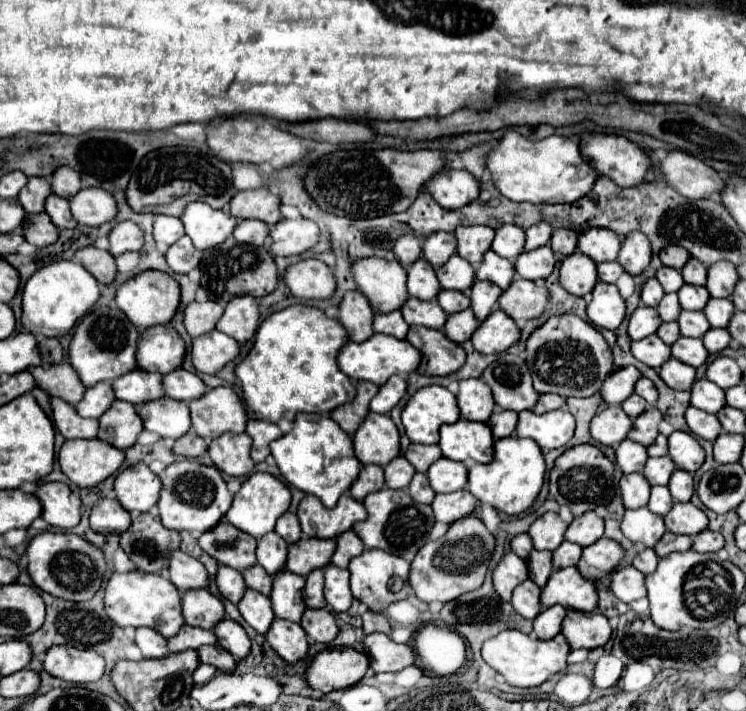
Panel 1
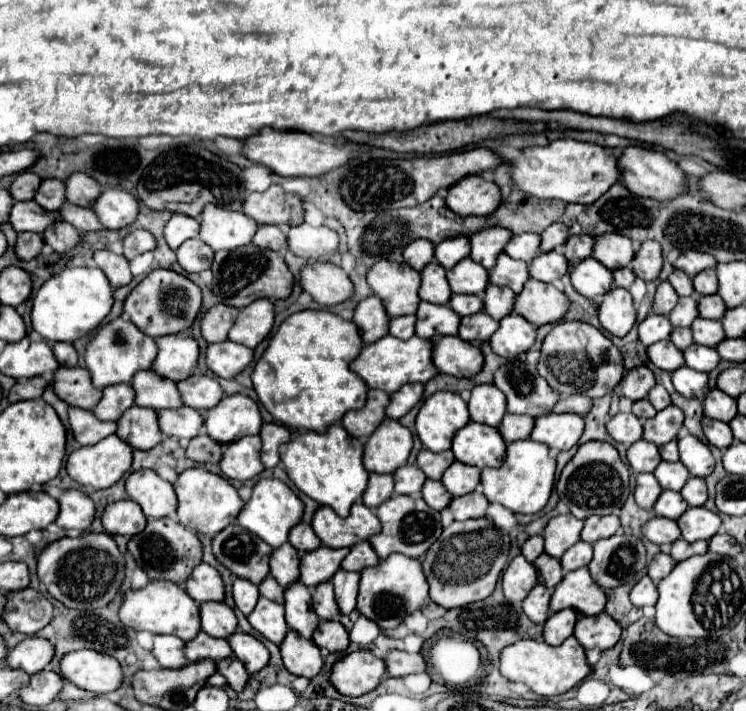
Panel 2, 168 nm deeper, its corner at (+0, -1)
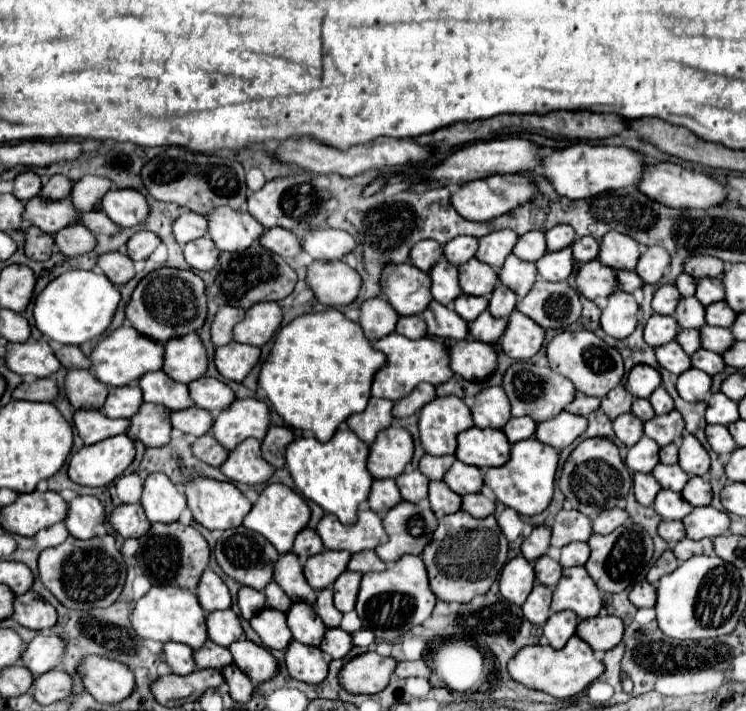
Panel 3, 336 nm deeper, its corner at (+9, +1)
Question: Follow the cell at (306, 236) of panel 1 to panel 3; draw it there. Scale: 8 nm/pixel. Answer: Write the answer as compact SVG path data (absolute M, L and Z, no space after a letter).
M313 229L303 237L303 249L321 261L337 261L357 247L357 239L341 229Z

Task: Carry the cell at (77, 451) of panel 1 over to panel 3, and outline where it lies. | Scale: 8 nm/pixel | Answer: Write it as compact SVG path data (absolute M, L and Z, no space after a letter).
M115 435L95 445L85 445L69 461L73 483L103 487L117 479L135 459L135 443L125 435Z

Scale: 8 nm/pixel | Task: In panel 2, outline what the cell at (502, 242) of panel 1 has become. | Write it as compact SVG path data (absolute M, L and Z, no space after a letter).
M536 233L512 235L512 239L504 247L504 253L510 255L512 259L530 263L530 259L534 259L538 255L538 243L540 243L540 235L536 235Z

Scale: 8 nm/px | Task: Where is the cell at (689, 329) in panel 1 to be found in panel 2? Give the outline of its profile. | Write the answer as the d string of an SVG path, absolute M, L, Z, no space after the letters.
M696 317L694 323L690 325L692 329L692 337L694 337L694 343L698 345L706 345L706 347L716 347L726 335L722 331L722 323L720 321L710 321L710 319L702 319L702 317Z

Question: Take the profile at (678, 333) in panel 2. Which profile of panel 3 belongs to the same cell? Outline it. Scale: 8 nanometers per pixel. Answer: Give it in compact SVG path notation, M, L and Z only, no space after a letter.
M681 329L677 335L677 343L685 349L687 355L693 355L701 349L701 333L697 329Z

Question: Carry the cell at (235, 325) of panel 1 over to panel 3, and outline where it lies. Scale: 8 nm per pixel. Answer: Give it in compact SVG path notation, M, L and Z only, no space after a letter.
M277 303L253 305L245 319L235 327L235 341L263 347L283 321L283 311Z

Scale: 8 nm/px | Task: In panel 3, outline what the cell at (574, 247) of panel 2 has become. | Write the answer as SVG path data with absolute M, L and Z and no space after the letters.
M593 237L577 239L571 249L573 249L575 261L579 261L579 263L587 263L587 261L593 261L599 257L599 241Z

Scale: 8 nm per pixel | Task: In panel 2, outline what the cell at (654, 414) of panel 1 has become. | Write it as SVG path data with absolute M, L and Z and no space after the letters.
M670 405L670 407L658 411L656 417L644 419L642 439L650 441L654 445L664 445L664 443L676 439L676 433L682 427L682 421L684 421L684 413L678 407Z

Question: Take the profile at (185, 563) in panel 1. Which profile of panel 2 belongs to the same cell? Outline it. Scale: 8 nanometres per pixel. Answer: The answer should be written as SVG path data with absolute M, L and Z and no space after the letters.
M200 563L192 569L188 579L184 581L184 589L196 603L224 599L224 585L220 573L208 563Z

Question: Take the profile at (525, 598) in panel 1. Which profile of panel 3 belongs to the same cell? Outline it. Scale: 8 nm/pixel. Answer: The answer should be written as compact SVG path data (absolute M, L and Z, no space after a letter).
M537 581L533 587L533 593L527 597L525 605L521 607L525 617L535 625L543 625L551 615L551 597L553 597L553 589Z

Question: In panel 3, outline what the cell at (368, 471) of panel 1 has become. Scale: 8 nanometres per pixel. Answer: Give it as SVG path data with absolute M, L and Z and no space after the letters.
M375 479L373 493L369 493L369 501L367 501L369 507L375 513L379 513L383 517L389 509L393 509L401 501L403 501L403 497L401 497L399 487L397 487L397 483L393 479L385 479L385 481Z

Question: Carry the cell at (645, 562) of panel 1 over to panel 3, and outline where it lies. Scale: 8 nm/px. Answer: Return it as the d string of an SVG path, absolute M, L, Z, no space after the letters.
M665 551L665 553L661 555L661 559L649 569L649 573L647 573L647 581L649 581L651 585L655 585L663 575L675 571L677 567L679 567L677 557L675 557L671 551Z

